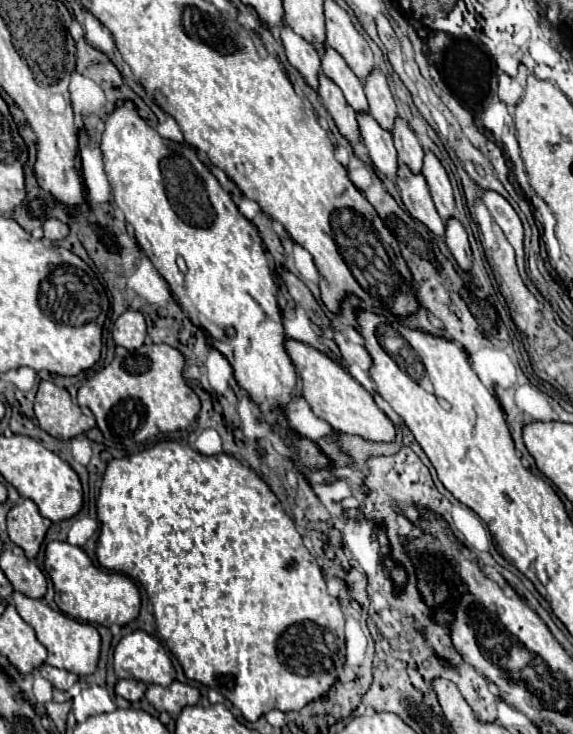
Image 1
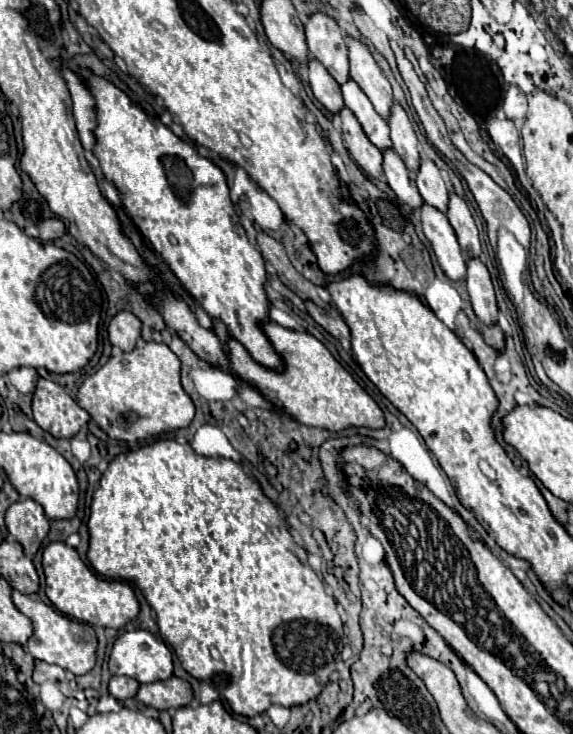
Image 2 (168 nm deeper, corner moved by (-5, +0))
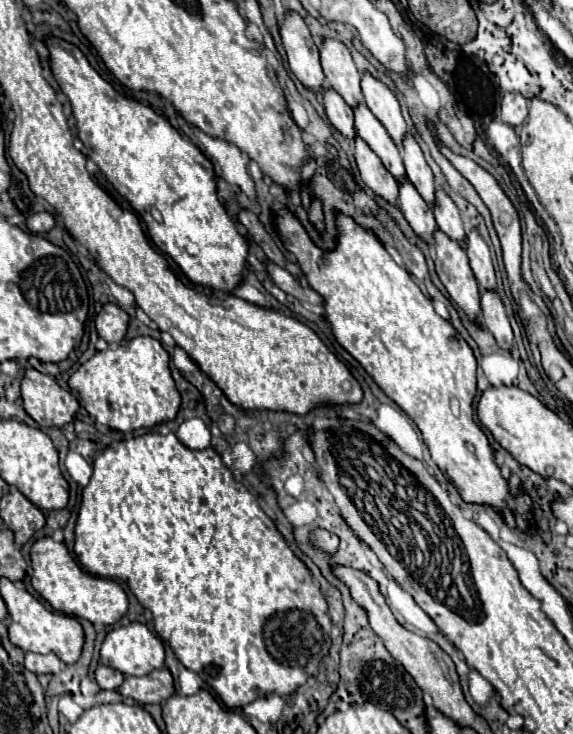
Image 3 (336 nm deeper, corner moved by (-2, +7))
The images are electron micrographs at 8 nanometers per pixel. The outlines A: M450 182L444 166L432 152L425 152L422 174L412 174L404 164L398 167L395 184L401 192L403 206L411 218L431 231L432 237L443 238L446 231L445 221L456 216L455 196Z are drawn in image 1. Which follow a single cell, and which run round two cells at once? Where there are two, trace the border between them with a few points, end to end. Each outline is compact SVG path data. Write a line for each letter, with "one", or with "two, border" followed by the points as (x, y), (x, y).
A: two, border (422, 174), (435, 210), (444, 221)

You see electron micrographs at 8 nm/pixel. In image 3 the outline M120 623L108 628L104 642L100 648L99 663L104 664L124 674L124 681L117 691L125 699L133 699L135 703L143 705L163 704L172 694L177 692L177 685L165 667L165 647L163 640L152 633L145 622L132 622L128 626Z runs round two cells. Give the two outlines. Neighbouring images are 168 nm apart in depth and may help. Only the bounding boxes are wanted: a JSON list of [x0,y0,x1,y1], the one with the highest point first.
[[99,622,165,676],[117,667,177,705]]

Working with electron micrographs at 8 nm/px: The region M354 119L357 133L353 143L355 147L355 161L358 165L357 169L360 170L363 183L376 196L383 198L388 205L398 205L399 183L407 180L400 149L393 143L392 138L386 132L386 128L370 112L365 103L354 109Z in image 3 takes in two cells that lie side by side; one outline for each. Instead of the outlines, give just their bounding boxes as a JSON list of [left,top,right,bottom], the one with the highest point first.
[[354,103,407,183],[354,135,399,205]]

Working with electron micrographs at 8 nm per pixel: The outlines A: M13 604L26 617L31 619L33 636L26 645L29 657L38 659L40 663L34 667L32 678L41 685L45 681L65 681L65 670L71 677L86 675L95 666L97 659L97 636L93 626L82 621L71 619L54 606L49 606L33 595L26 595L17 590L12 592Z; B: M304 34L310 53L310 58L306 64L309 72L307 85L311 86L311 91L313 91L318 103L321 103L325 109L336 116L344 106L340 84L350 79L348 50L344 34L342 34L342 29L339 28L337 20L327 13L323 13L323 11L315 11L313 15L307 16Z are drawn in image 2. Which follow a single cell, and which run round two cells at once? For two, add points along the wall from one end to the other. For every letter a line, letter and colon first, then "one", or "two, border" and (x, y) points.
A: two, border (40, 662), (57, 664), (65, 669)
B: two, border (310, 56), (314, 56), (328, 73), (340, 83)

